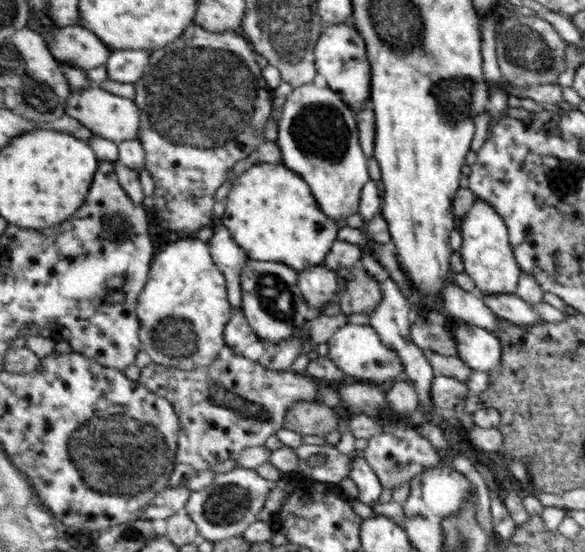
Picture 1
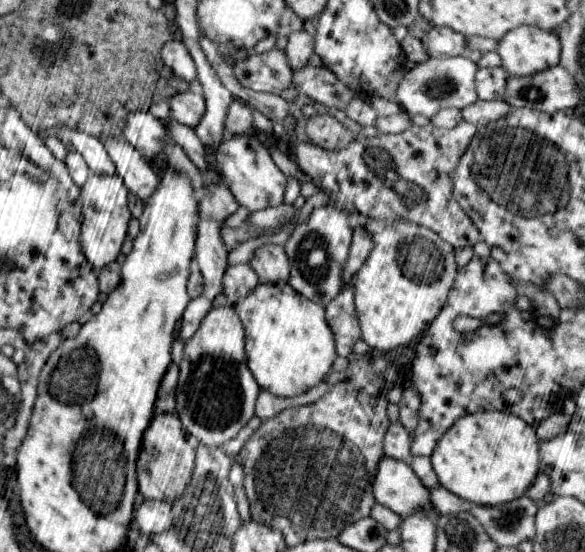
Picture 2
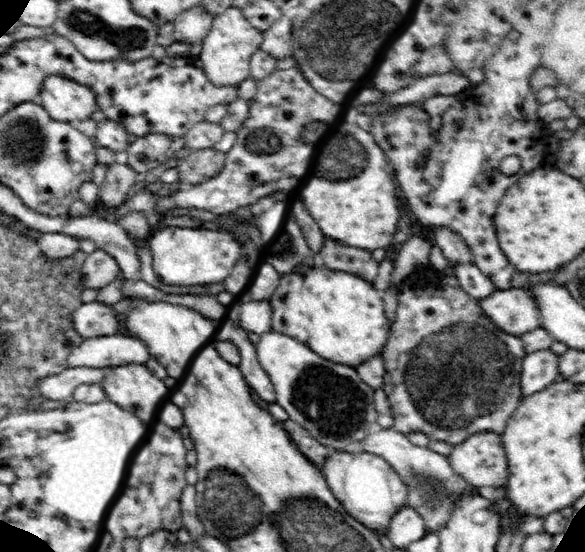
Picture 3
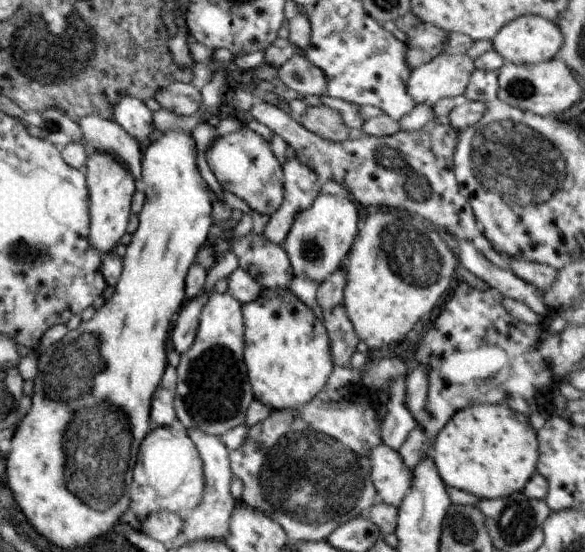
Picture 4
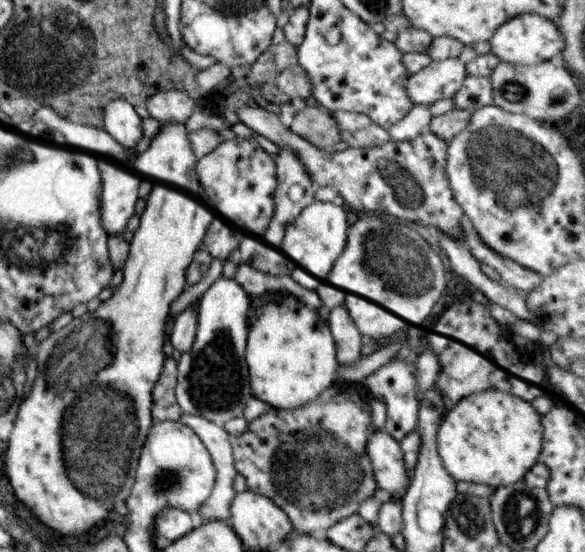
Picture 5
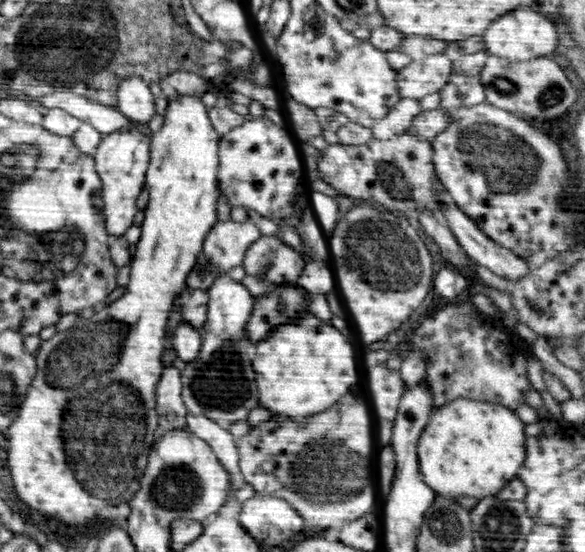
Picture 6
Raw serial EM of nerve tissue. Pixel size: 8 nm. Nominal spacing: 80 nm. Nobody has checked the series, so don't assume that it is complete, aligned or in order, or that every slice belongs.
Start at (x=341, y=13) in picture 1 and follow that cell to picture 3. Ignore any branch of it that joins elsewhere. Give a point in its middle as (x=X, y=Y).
(x=406, y=526)

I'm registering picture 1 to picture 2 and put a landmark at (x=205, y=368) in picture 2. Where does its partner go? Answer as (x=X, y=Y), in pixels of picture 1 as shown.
(x=339, y=158)

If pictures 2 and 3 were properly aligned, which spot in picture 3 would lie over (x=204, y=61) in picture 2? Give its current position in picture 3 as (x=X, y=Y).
(x=75, y=226)

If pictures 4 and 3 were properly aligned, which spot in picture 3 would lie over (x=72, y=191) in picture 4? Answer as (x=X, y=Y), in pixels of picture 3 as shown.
(x=110, y=413)

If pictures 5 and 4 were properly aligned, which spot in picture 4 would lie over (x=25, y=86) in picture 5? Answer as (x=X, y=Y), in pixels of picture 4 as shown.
(x=30, y=75)

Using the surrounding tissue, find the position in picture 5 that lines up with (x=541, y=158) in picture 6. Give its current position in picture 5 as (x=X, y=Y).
(x=548, y=162)

